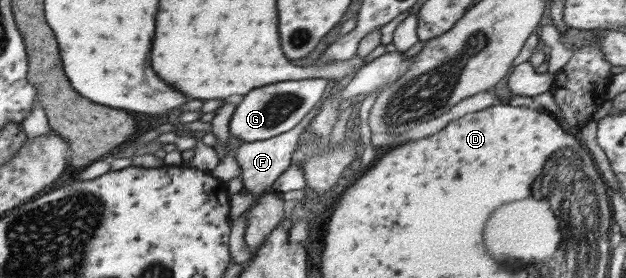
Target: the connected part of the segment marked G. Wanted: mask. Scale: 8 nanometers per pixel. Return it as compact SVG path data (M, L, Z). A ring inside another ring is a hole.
M309 78L275 82L254 88L244 95L244 99L232 113L229 122L231 136L237 136L244 142L256 142L268 140L292 130L319 104L326 87L326 78Z

